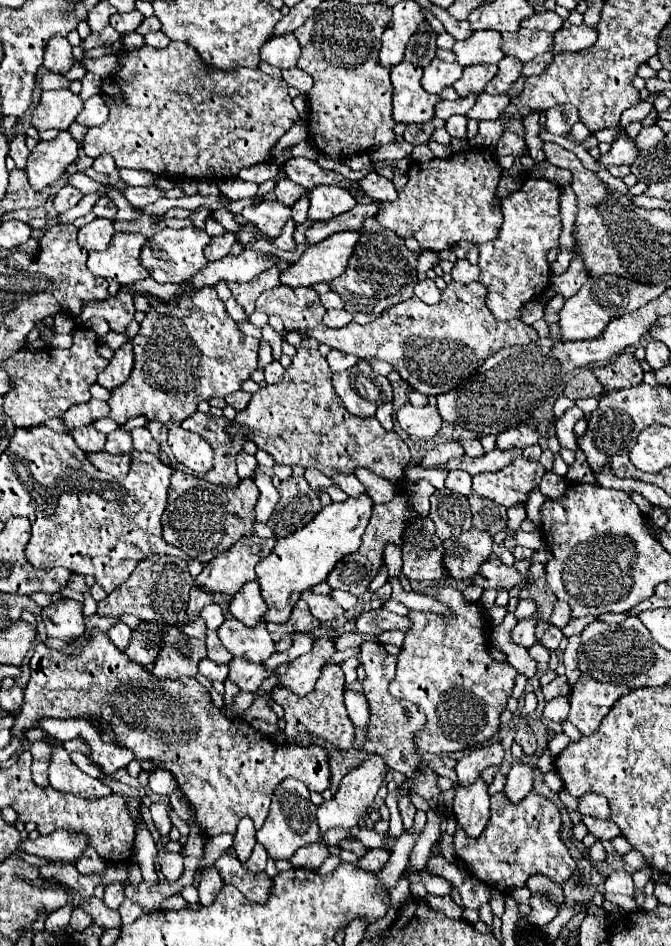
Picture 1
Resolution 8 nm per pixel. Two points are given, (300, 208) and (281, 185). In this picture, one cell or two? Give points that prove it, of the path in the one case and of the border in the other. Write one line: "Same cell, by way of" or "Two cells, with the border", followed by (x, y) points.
Two cells, with the border (291, 207), (296, 203), (296, 200), (300, 199), (300, 196), (303, 196), (305, 195), (305, 193), (308, 192)

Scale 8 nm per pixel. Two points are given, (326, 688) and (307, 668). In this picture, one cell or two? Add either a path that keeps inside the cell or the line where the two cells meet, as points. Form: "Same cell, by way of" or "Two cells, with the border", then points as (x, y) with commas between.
Two cells, with the border (290, 690), (301, 697), (310, 694), (314, 690), (316, 682), (321, 679), (323, 667), (329, 664)

